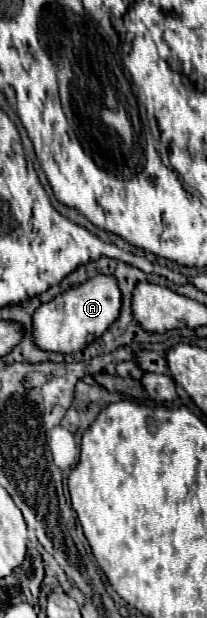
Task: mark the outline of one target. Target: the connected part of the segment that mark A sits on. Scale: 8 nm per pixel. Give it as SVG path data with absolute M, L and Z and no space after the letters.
M97 274L95 278L87 280L85 284L71 288L63 294L59 294L57 298L53 298L47 304L41 304L35 314L33 314L33 342L39 350L45 352L59 352L59 354L71 354L77 350L87 348L93 340L101 338L101 334L115 322L117 314L121 308L121 290L117 290L117 282L113 282L113 278L105 276L105 274Z

